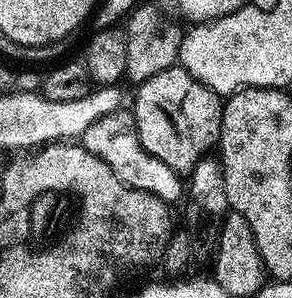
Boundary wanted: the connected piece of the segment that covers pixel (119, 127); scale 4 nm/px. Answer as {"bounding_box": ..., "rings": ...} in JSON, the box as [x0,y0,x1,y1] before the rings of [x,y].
{"bounding_box":[82,110,186,206],"rings":[[[121,110],[98,118],[98,122],[94,122],[90,130],[84,132],[82,143],[86,151],[102,158],[102,162],[114,170],[116,177],[126,187],[148,192],[169,206],[175,205],[175,200],[185,195],[186,184],[181,173],[166,166],[166,162],[158,162],[158,158],[154,158],[142,146],[136,133],[136,118],[131,111]]]}

